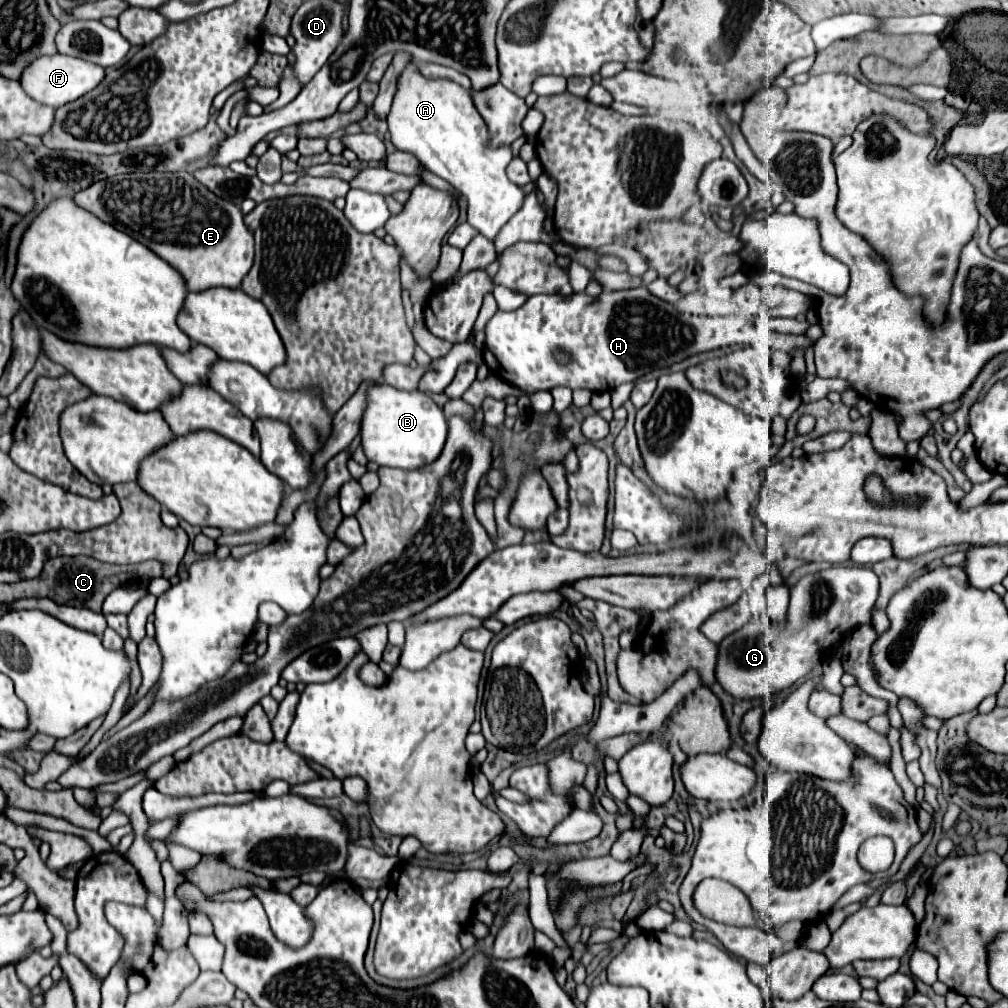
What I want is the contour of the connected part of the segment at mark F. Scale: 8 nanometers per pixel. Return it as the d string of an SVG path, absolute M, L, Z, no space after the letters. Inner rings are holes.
M44 55L36 57L20 75L20 85L26 91L28 97L32 97L38 103L50 105L50 107L60 107L64 103L70 103L72 99L78 99L80 95L92 91L100 81L104 79L104 69L100 65L94 65L84 59L68 57L68 55Z

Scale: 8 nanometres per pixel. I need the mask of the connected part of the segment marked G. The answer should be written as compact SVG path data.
M830 567L826 571L816 571L804 575L790 589L790 605L786 619L774 623L768 615L752 617L744 627L726 635L718 643L716 657L716 681L726 693L736 699L762 699L772 697L796 681L804 679L812 667L820 661L822 653L834 651L842 641L842 669L856 677L856 685L872 697L889 703L888 718L896 729L903 725L897 708L898 697L891 691L884 691L870 667L870 647L876 631L870 625L872 607L878 599L878 577L866 567Z

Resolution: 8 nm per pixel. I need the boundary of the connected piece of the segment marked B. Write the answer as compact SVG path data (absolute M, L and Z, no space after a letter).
M386 383L370 385L366 391L366 409L360 419L360 439L368 461L380 467L416 469L432 463L446 443L446 417L442 409L420 391L400 391Z

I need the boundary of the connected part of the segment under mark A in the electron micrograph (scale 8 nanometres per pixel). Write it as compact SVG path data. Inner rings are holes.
M412 59L400 73L400 79L396 83L396 95L392 109L386 117L388 121L388 131L390 131L390 141L396 149L400 151L412 151L428 171L434 175L446 179L450 185L454 185L468 201L468 223L476 227L486 239L494 239L498 231L504 227L504 223L522 207L524 203L524 193L518 185L508 181L506 177L506 167L512 161L510 147L498 147L490 149L488 147L488 131L484 127L484 121L480 119L480 113L476 111L472 103L470 91L462 89L458 83L452 79L430 79L420 73L420 65Z

